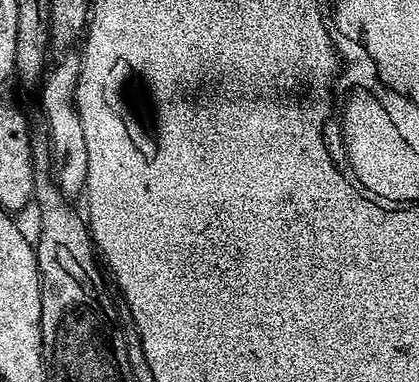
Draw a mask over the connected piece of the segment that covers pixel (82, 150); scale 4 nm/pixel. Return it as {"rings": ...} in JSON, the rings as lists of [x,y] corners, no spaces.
{"rings":[[[66,55],[59,61],[62,62],[55,69],[53,66],[49,70],[40,87],[42,113],[46,116],[44,125],[50,135],[50,168],[54,182],[58,184],[58,190],[63,195],[81,194],[88,179],[88,142],[84,139],[84,123],[80,123],[74,96],[82,70],[82,58],[78,55]]]}

